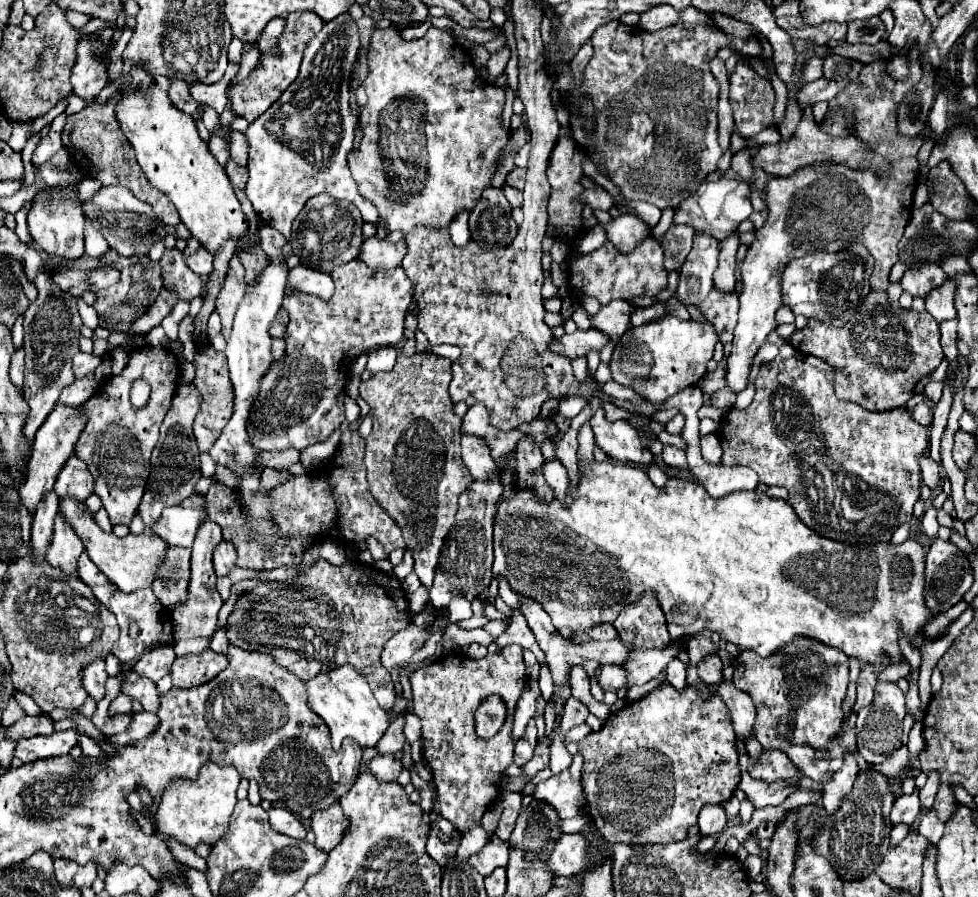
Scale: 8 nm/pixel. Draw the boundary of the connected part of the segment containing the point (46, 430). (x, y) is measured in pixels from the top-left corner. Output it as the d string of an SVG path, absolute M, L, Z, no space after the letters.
M57 404L55 410L43 422L43 426L37 430L33 448L31 448L31 458L27 462L27 474L25 474L23 482L19 484L21 504L29 510L31 516L35 514L35 510L37 510L39 502L45 498L45 494L53 492L53 484L55 484L59 470L63 468L63 462L67 462L67 458L73 454L75 442L79 438L79 430L83 430L83 418L79 418L79 410L67 408L63 404Z

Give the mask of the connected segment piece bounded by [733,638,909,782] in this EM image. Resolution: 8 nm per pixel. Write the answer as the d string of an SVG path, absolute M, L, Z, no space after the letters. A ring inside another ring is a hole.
M797 638L795 642L783 646L783 650L777 650L771 658L761 658L759 654L747 650L737 656L733 684L753 698L757 706L755 738L761 746L769 746L769 750L777 748L785 752L787 748L799 744L825 750L831 758L843 758L849 752L857 756L861 770L875 770L886 775L891 782L906 770L909 762L907 745L893 752L893 765L889 761L873 765L859 754L855 732L841 730L841 704L849 684L849 658L839 650L831 650L829 646L809 638Z

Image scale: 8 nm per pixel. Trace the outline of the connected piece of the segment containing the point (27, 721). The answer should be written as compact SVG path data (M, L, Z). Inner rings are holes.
M41 712L37 716L25 716L19 722L15 722L13 726L7 728L7 738L11 740L19 740L19 738L29 738L35 734L53 734L53 718L47 712Z

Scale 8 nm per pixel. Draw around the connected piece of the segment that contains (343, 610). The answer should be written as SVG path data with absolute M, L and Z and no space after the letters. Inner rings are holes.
M357 558L347 560L341 566L317 560L313 568L301 572L293 580L263 582L241 596L227 620L227 638L231 644L243 646L245 650L267 650L269 654L275 654L275 660L281 666L285 666L305 682L315 678L317 674L335 670L343 664L351 664L371 684L371 688L379 690L381 684L385 684L387 676L379 662L379 654L385 642L395 632L405 628L411 618L413 614L409 612L409 602L405 600L405 592L399 588L395 576L367 566Z

